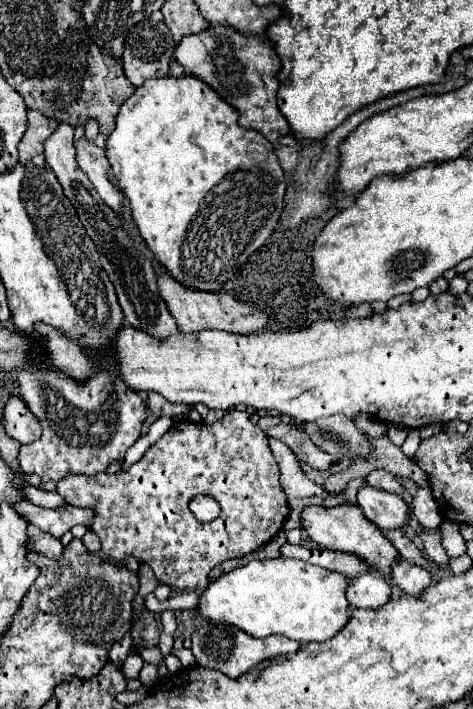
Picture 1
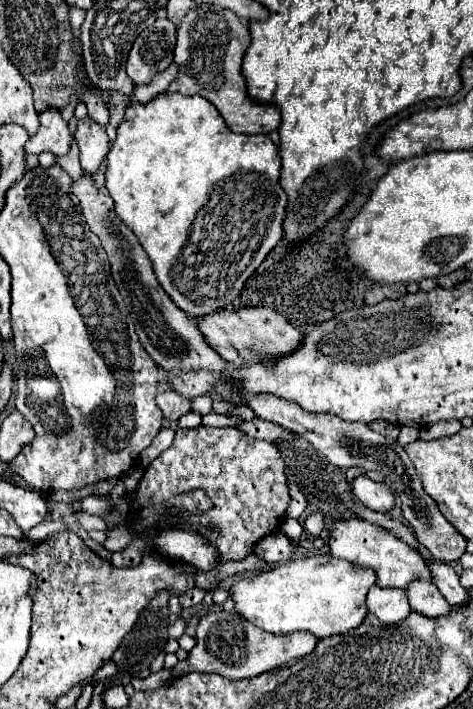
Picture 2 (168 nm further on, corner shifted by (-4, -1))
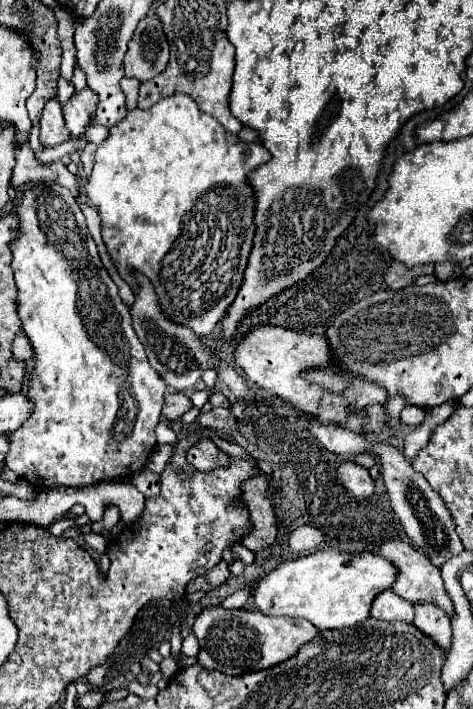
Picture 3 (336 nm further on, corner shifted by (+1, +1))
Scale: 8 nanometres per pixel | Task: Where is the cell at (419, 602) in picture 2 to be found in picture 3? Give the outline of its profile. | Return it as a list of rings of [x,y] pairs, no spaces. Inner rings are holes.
[[[421,604],[415,606],[415,626],[421,630],[425,636],[429,636],[441,650],[451,648],[451,620],[449,616],[433,604]]]

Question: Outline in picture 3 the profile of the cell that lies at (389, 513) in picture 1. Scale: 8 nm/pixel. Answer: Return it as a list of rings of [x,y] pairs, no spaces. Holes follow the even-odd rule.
[[[351,460],[341,462],[341,466],[337,468],[337,476],[339,476],[341,484],[349,492],[353,492],[357,498],[369,498],[375,490],[375,482],[369,476],[369,472]]]

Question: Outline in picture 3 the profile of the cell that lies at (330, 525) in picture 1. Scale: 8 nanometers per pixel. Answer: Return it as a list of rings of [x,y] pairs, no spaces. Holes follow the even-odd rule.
[[[389,540],[385,542],[377,554],[381,554],[383,558],[391,560],[395,566],[399,566],[399,578],[397,578],[397,588],[393,588],[395,594],[399,594],[401,598],[409,600],[411,604],[423,604],[423,602],[431,602],[435,606],[439,606],[441,610],[445,610],[445,614],[449,614],[449,618],[455,616],[455,608],[453,608],[453,602],[451,598],[447,596],[445,588],[443,588],[443,580],[441,580],[441,574],[439,574],[439,568],[433,566],[421,550],[415,550],[413,546],[409,546],[407,542],[403,540]]]

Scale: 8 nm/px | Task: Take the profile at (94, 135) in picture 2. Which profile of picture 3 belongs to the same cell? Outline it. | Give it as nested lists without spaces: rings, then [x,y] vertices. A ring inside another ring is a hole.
[[[83,88],[81,92],[75,92],[67,104],[63,104],[63,114],[67,128],[71,130],[71,136],[77,138],[85,132],[85,128],[91,122],[91,116],[95,112],[97,94],[91,88]]]

